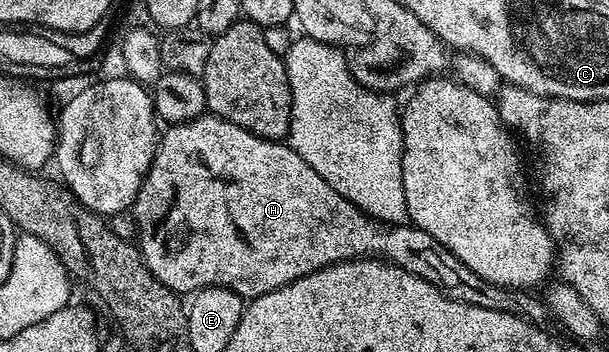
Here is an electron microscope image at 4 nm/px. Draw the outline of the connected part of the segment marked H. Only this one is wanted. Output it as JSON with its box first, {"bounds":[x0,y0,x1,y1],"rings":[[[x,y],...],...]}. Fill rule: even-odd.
{"bounds":[132,114,552,326],"rings":[[[213,114],[169,125],[161,133],[152,166],[134,200],[132,217],[142,261],[156,279],[179,294],[193,294],[202,288],[227,288],[249,302],[330,264],[377,258],[424,278],[424,282],[436,286],[450,300],[516,314],[539,326],[549,325],[552,320],[550,307],[539,295],[501,288],[480,278],[456,254],[440,246],[432,234],[409,222],[384,224],[367,216],[348,198],[332,190],[289,143],[265,140]]]}

